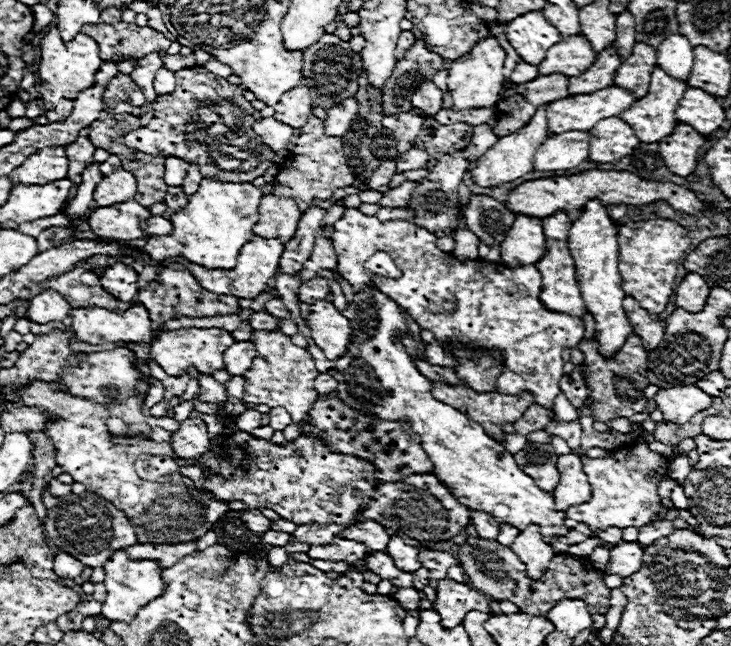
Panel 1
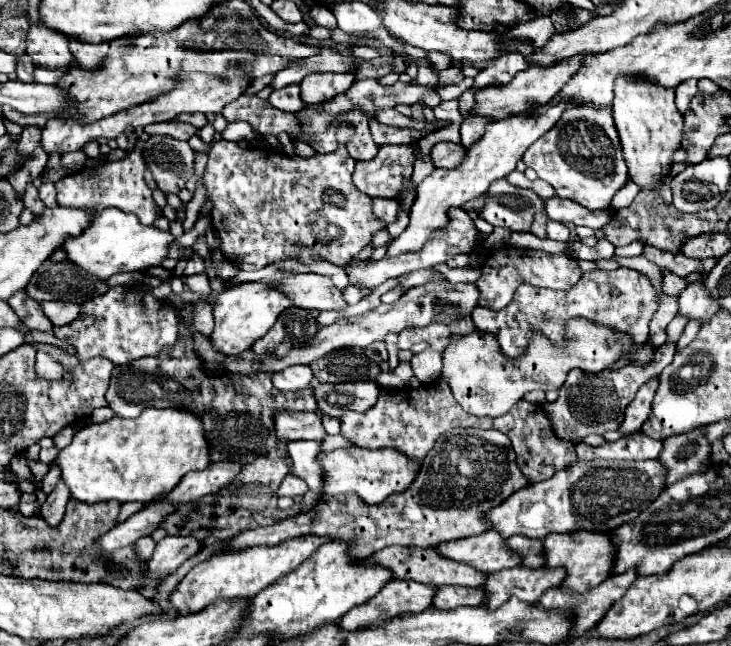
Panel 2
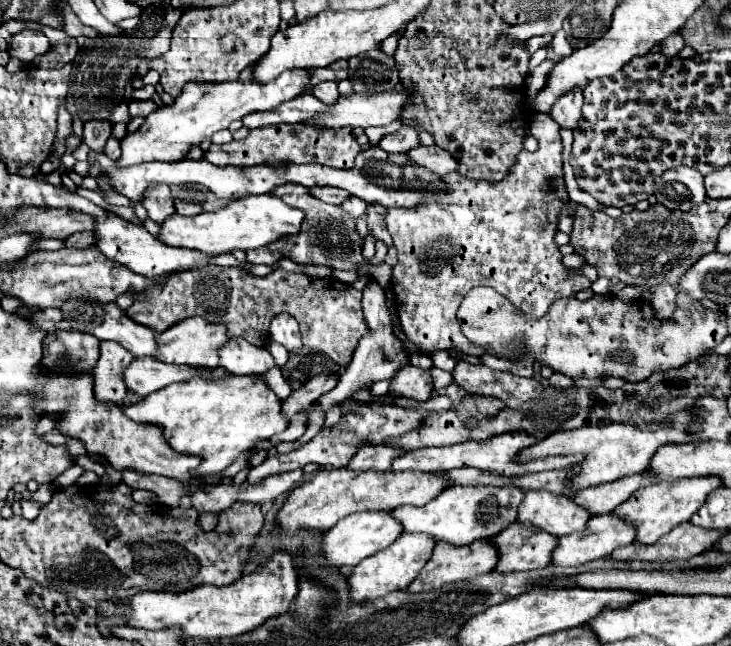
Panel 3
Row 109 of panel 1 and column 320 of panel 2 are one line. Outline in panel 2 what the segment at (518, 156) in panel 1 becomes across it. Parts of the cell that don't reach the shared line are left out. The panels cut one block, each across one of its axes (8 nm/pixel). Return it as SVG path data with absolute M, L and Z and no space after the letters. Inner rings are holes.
M294 538L280 546L256 546L252 550L242 552L218 552L212 554L208 560L194 566L186 578L174 588L170 594L170 604L180 616L202 612L206 606L210 606L214 600L226 600L226 598L244 598L250 600L260 590L272 586L292 570L296 570L316 548L320 548L328 538Z

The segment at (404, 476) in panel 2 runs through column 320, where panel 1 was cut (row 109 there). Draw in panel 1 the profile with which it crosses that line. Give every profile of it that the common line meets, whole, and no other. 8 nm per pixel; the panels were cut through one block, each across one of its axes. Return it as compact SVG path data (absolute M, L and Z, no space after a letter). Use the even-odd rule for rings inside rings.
M492 36L478 42L478 46L474 46L474 50L470 54L466 54L464 58L454 60L448 70L448 90L452 92L452 98L454 98L454 110L496 106L500 90L506 82L504 60L506 60L506 54L498 46L496 38L492 38Z

